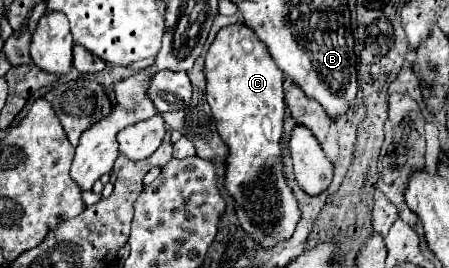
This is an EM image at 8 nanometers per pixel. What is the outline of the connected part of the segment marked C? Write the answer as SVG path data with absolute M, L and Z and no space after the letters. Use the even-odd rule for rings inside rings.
M231 24L217 32L207 50L205 76L207 102L217 120L217 130L229 146L225 188L237 202L239 222L263 246L287 240L301 214L293 192L285 184L279 160L285 114L283 72L247 24ZM265 156L271 160L265 160Z

